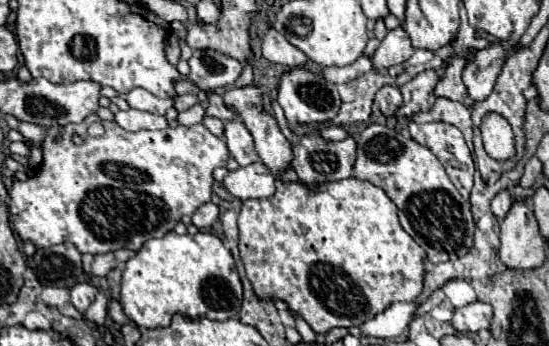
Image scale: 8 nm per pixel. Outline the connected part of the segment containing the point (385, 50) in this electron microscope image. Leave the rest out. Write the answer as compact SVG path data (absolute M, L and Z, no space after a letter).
M395 28L387 32L387 36L381 40L379 48L371 56L371 64L375 70L389 68L395 64L403 64L413 54L411 40L403 28Z

